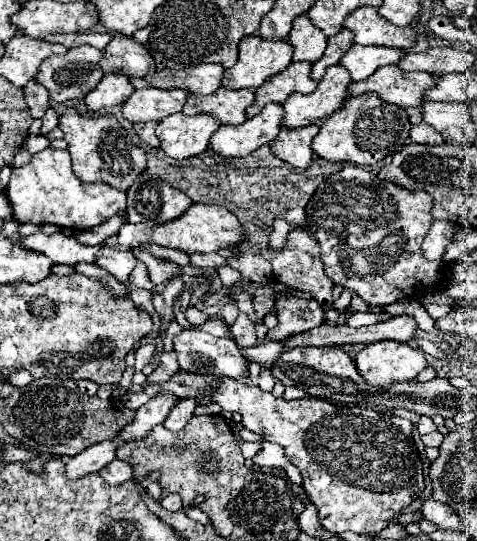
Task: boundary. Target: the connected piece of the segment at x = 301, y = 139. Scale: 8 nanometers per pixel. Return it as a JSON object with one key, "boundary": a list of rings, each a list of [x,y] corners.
{"boundary":[[[305,125],[301,129],[281,129],[277,139],[269,145],[273,155],[283,159],[295,169],[307,169],[313,161],[311,141],[319,133],[317,125]]]}

